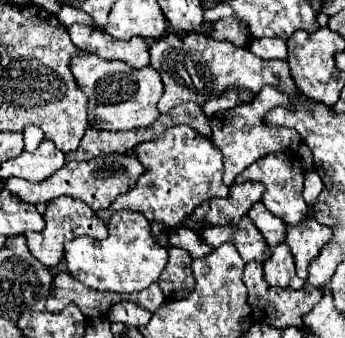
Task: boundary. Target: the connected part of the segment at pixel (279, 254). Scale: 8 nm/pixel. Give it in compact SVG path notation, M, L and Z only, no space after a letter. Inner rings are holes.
M279 243L279 245L271 247L271 253L273 253L271 259L267 259L267 263L263 263L265 281L269 285L283 287L283 289L301 289L305 281L299 279L295 273L295 263L293 263L289 247L285 243Z

